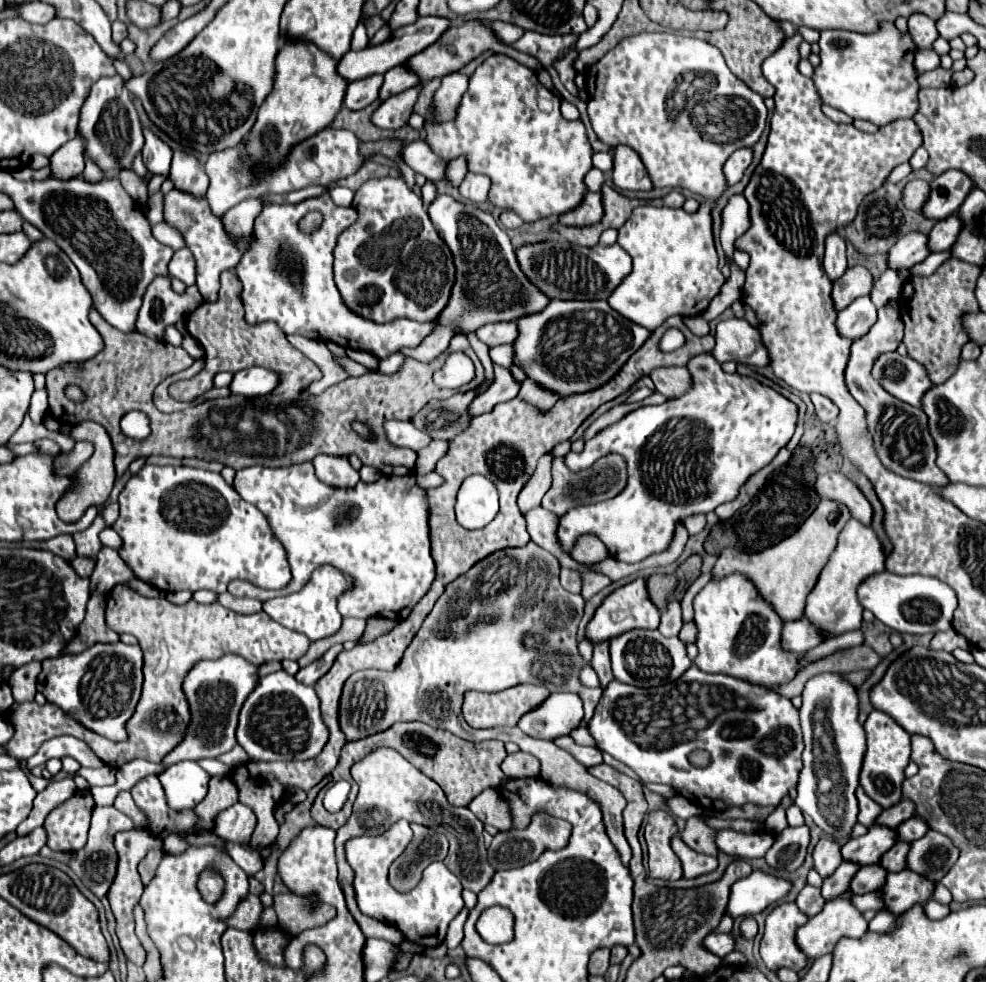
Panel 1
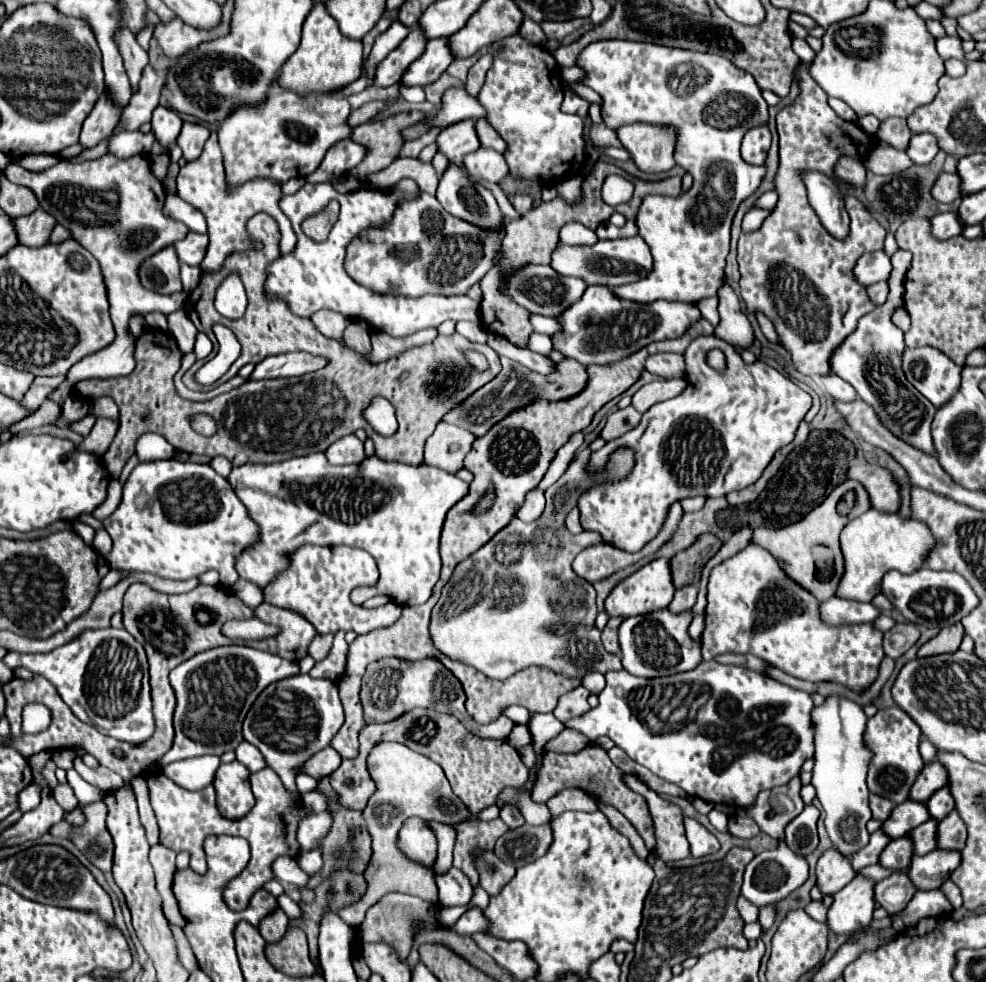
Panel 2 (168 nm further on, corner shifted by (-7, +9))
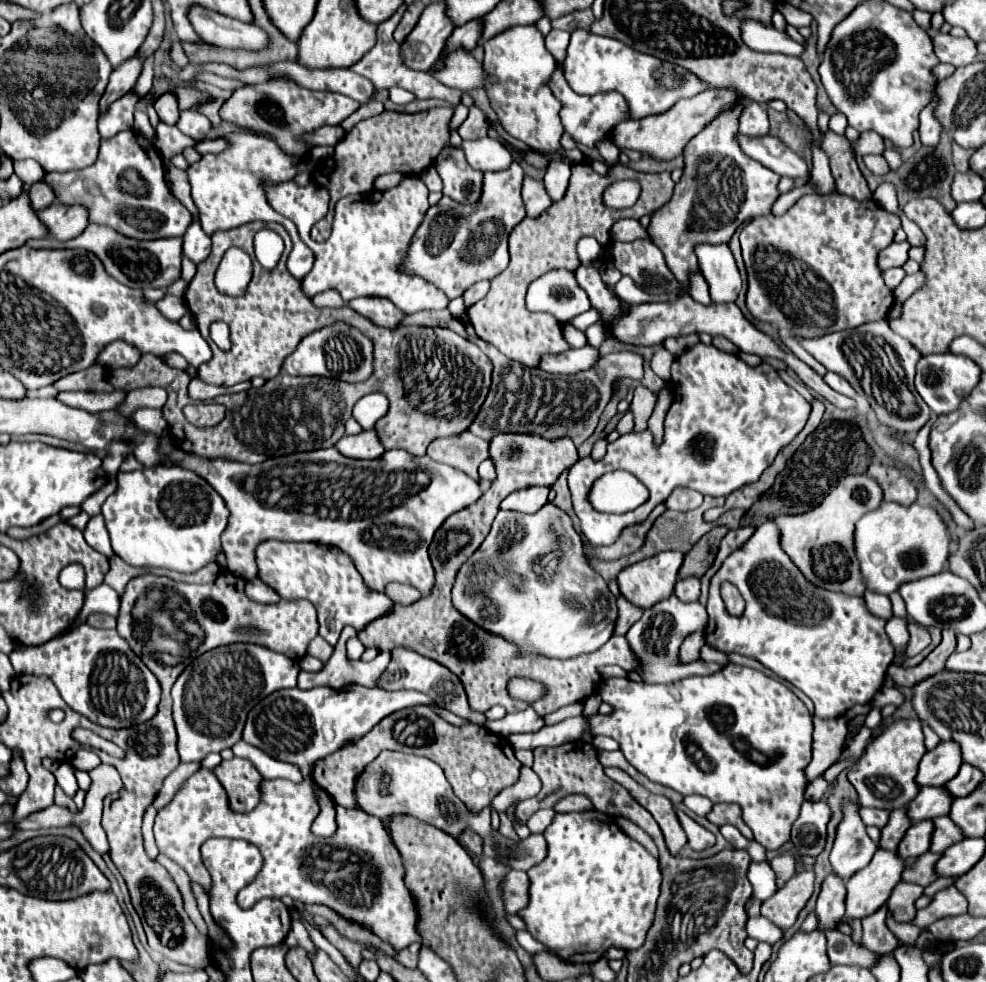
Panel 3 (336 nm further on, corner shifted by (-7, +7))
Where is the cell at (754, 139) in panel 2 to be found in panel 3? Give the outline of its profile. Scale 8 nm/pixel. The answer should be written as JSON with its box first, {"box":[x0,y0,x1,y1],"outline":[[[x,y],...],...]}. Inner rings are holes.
{"box":[740,101,768,139],"outline":[[[748,101],[746,109],[740,117],[740,133],[754,139],[764,137],[768,133],[768,117],[766,117],[766,105],[760,105],[756,101]]]}

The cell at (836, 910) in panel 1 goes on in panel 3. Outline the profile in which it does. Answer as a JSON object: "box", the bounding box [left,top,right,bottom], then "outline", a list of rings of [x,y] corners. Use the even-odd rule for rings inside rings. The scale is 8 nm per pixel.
{"box":[844,849,904,919],"outline":[[[878,849],[868,867],[860,869],[846,881],[846,915],[844,919],[864,919],[876,913],[890,891],[900,881],[904,861],[896,851]]]}

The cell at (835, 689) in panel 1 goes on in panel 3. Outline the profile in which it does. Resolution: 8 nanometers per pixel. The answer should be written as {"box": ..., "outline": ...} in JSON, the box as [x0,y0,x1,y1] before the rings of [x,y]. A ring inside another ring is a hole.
{"box":[830,797,878,881],"outline":[[[850,797],[842,799],[842,823],[836,827],[834,847],[830,851],[830,863],[834,873],[844,881],[858,869],[866,867],[878,845],[868,837],[866,825],[860,819],[860,803]]]}

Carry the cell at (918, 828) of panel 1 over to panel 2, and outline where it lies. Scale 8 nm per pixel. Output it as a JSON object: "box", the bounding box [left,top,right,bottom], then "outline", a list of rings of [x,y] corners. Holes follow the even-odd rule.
{"box":[928,785,954,819],"outline":[[[950,785],[938,789],[930,799],[928,799],[928,811],[932,819],[944,819],[950,811],[954,809],[954,799],[950,795]]]}

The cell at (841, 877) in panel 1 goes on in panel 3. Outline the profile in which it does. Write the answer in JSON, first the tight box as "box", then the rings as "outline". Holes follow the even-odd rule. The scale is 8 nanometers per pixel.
{"box":[878,809,910,849],"outline":[[[894,809],[890,813],[888,825],[882,829],[878,847],[880,849],[896,849],[908,827],[910,827],[910,819],[906,817],[906,809]]]}

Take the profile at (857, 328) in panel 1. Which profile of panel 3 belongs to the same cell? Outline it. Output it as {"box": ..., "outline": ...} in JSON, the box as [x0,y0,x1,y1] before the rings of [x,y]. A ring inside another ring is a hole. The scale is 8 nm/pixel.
{"box":[884,267,904,289],"outline":[[[898,267],[898,269],[888,269],[886,273],[884,273],[884,283],[886,283],[886,287],[888,289],[896,289],[898,287],[898,283],[904,279],[904,269],[902,267]]]}

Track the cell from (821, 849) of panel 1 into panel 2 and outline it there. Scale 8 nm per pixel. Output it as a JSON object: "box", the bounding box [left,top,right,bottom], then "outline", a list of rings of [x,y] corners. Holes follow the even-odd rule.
{"box":[816,849,854,895],"outline":[[[828,849],[816,865],[816,887],[822,895],[838,893],[846,883],[854,879],[854,869],[850,859],[840,855],[836,849]]]}

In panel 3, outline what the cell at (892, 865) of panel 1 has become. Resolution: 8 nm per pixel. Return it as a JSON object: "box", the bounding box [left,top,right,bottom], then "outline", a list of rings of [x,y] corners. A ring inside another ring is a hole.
{"box":[930,817,962,853],"outline":[[[936,817],[934,821],[934,831],[932,831],[932,841],[930,841],[930,851],[932,853],[944,853],[950,845],[962,841],[962,831],[950,821],[950,817]]]}

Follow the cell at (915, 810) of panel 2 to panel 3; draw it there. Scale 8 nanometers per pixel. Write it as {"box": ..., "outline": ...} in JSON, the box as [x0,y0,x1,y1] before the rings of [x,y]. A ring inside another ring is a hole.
{"box":[906,789,952,823],"outline":[[[920,789],[920,793],[916,795],[916,799],[912,799],[906,807],[908,811],[908,819],[912,823],[918,823],[918,821],[932,821],[936,817],[942,817],[942,815],[948,815],[950,811],[950,805],[952,805],[952,797],[946,793],[946,789]]]}

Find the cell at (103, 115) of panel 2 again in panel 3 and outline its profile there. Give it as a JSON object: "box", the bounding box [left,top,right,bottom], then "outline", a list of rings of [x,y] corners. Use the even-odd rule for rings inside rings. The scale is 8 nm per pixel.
{"box":[100,59,142,113],"outline":[[[130,59],[126,63],[122,63],[118,69],[112,71],[110,83],[108,83],[108,87],[106,87],[106,91],[100,99],[100,113],[106,113],[110,103],[114,103],[118,97],[128,93],[136,85],[136,79],[138,79],[140,71],[142,71],[142,61],[140,59]]]}

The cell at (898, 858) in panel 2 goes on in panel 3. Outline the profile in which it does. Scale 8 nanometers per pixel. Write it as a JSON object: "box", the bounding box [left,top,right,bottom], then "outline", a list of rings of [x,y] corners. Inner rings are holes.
{"box":[898,821,934,859],"outline":[[[920,821],[918,825],[910,825],[910,829],[898,845],[898,857],[912,859],[926,853],[930,847],[930,829],[934,829],[932,821]]]}

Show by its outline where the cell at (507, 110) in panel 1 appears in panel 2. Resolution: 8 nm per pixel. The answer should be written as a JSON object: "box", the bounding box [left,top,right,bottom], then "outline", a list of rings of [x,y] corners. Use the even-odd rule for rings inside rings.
{"box":[478,35,586,179],"outline":[[[510,35],[502,41],[496,43],[496,49],[492,53],[492,67],[486,73],[486,83],[478,95],[478,101],[486,107],[488,123],[502,135],[502,139],[508,143],[508,151],[504,153],[506,163],[510,167],[510,173],[514,177],[524,177],[524,179],[558,179],[558,177],[570,177],[576,171],[582,171],[586,163],[586,153],[584,153],[584,121],[574,115],[566,115],[560,111],[562,103],[562,83],[560,83],[560,73],[558,73],[558,63],[546,51],[542,45],[534,45],[528,39],[516,35]]]}

